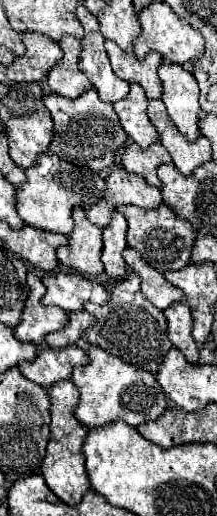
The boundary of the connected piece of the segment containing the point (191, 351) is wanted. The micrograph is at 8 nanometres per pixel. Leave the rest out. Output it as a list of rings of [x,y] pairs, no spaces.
[[[175,302],[175,306],[167,308],[163,314],[165,314],[167,324],[169,324],[167,326],[167,336],[173,342],[173,346],[183,352],[187,362],[197,364],[199,350],[197,350],[197,344],[195,344],[195,340],[191,336],[193,318],[191,318],[189,306],[183,304],[183,302]]]

